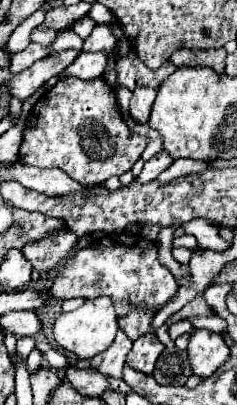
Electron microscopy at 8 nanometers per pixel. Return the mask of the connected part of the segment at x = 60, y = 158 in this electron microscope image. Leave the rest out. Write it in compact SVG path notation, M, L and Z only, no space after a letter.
M70 76L34 104L26 120L20 162L38 168L60 168L88 188L106 182L110 176L128 172L148 142L148 138L136 136L126 126L116 102L116 92L102 78L78 80Z

